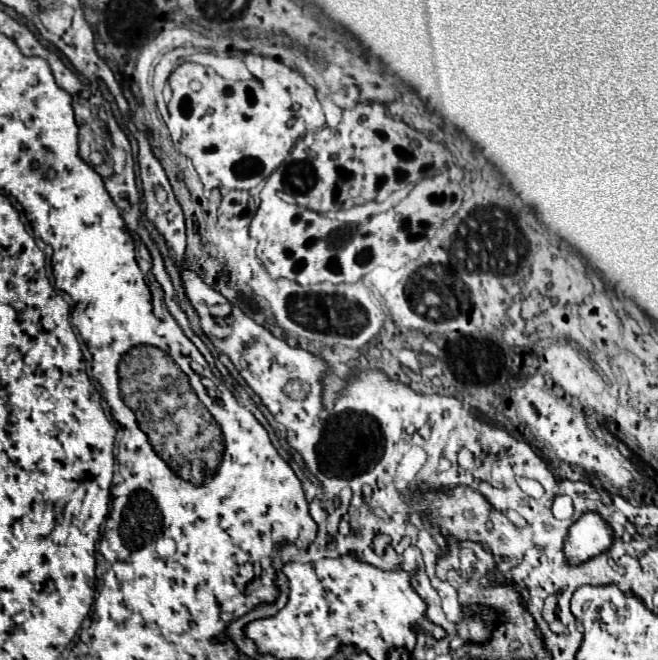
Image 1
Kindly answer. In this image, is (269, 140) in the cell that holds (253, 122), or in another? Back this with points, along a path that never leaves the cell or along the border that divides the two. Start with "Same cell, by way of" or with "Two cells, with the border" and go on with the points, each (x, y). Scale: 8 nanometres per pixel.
Same cell, by way of (260, 140)

